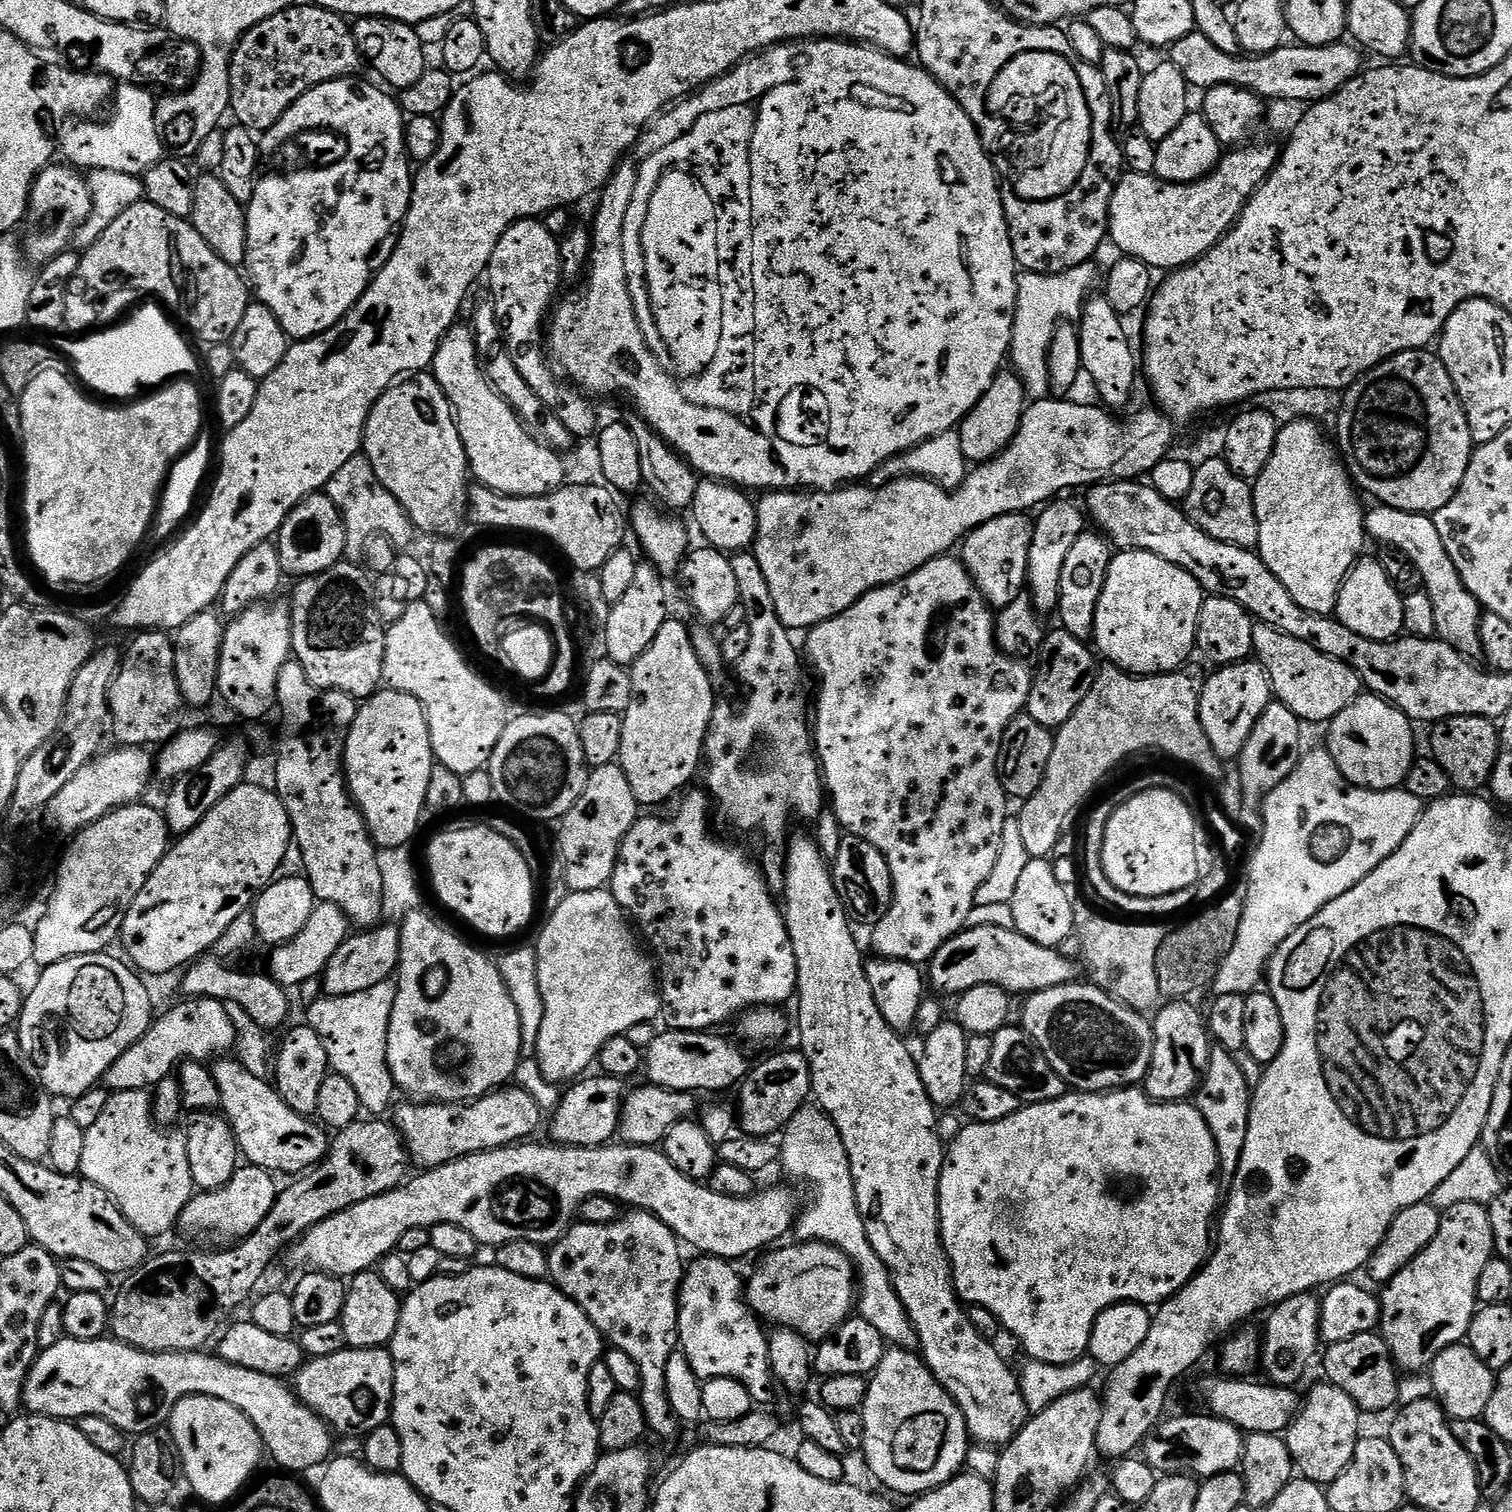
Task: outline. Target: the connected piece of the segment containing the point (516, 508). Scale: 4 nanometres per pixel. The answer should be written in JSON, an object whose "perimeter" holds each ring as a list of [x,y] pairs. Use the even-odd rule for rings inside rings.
{"perimeter":[[[473,483],[468,489],[468,507],[470,520],[484,528],[509,528],[512,532],[533,532],[536,536],[545,536],[558,551],[573,564],[577,573],[595,573],[610,558],[610,554],[621,551],[626,532],[626,512],[620,509],[616,501],[617,493],[608,486],[572,485],[565,483],[547,492],[545,496],[504,496],[501,492],[490,490],[485,484]]]}

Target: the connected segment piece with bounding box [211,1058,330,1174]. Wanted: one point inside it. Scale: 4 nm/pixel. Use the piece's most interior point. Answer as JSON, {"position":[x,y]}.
{"position":[271,1136]}

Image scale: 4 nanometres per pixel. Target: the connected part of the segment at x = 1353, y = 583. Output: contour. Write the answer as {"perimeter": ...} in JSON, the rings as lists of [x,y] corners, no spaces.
{"perimeter":[[[1361,555],[1356,565],[1348,571],[1340,597],[1336,603],[1335,619],[1341,620],[1354,634],[1371,640],[1394,640],[1404,632],[1404,596],[1386,578],[1379,559],[1375,555]]]}

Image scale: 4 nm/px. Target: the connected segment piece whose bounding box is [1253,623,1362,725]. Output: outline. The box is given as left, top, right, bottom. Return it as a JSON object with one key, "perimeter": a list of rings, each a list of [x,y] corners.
{"perimeter":[[[1269,624],[1255,625],[1253,649],[1255,659],[1267,670],[1268,678],[1272,681],[1275,699],[1294,710],[1301,722],[1308,723],[1309,720],[1312,724],[1322,723],[1321,725],[1331,722],[1361,695],[1362,685],[1358,674],[1350,666],[1346,666],[1346,662],[1324,656],[1314,650],[1314,646],[1306,646],[1306,642],[1290,638]]]}

